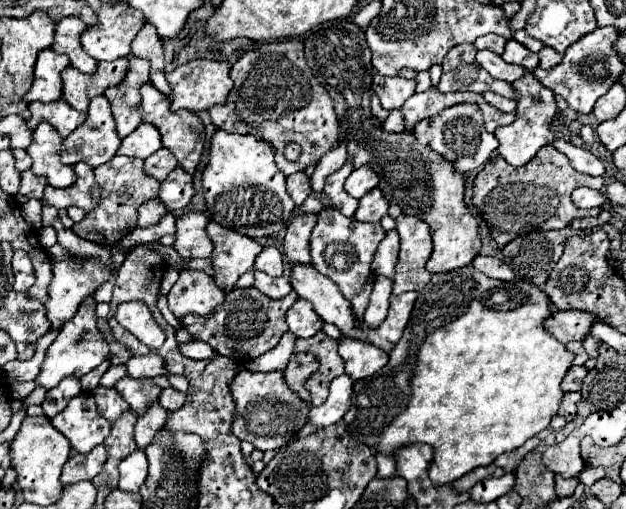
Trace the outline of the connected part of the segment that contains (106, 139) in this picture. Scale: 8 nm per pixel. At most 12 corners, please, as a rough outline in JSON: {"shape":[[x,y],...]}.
{"shape":[[106,96],[90,102],[86,122],[62,142],[60,160],[96,168],[120,138]]}

